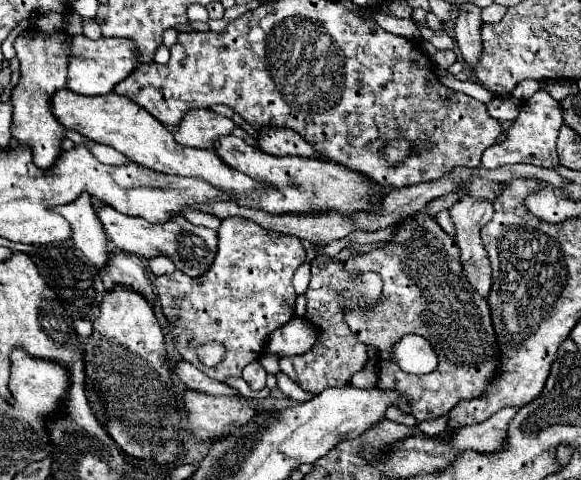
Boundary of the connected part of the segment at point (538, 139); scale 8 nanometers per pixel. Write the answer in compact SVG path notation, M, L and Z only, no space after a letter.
M545 90L535 92L527 104L521 104L521 112L517 120L503 132L503 140L483 152L483 168L499 168L505 164L533 164L543 168L557 168L556 141L560 127L563 125L563 114L560 103Z

